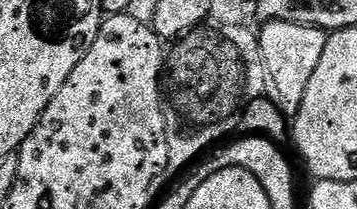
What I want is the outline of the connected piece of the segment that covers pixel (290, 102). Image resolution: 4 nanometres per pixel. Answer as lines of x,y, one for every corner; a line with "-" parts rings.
267,21
260,26
259,44
261,58
265,64
265,76
268,84
277,94
277,106
285,112
285,116
296,117
303,103
303,95
307,95
307,83
311,83
311,75
315,75
315,67
319,67
319,59
323,59
323,47
327,47
327,33
324,29
316,29
314,25
300,25
286,21

